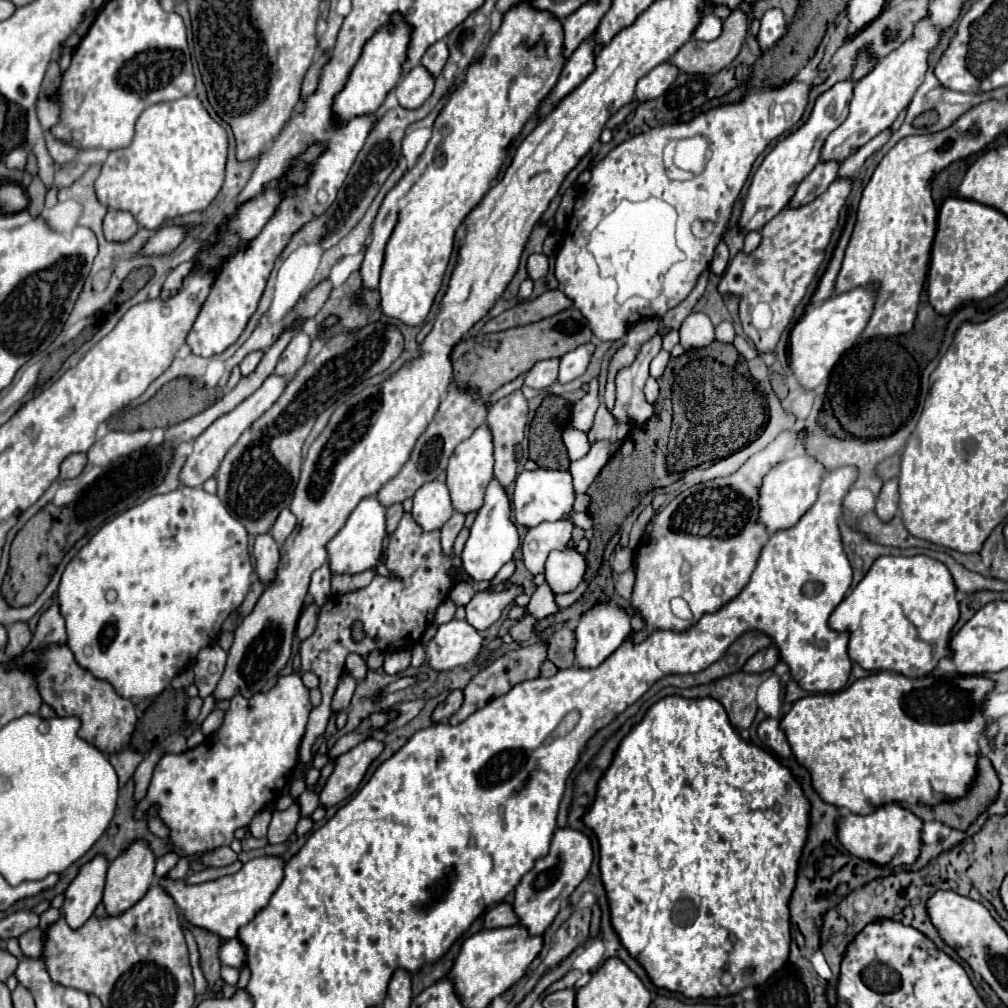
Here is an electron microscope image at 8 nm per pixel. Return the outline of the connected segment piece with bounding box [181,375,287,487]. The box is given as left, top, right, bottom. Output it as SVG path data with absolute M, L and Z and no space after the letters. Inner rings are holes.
M269 375L263 385L253 393L249 395L245 401L241 401L233 411L221 415L221 419L215 419L193 443L193 453L187 457L187 463L185 467L181 469L181 481L183 485L189 485L189 487L195 487L195 485L203 485L209 477L215 475L217 467L221 465L225 453L229 451L229 447L239 439L239 435L255 421L259 419L259 415L263 415L283 393L283 389L287 387L287 379L281 379L279 375Z

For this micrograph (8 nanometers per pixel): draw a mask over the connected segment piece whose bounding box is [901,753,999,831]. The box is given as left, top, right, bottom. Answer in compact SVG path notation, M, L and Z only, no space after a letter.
M979 753L979 759L977 759L977 777L975 777L973 785L967 789L967 793L963 797L959 797L955 801L945 801L945 803L939 803L939 805L933 805L933 807L919 805L919 803L917 805L905 805L905 803L901 803L901 805L907 807L911 813L915 813L923 821L935 821L937 819L937 821L941 821L941 823L945 823L945 825L949 825L953 829L965 831L977 819L977 815L983 813L987 809L987 805L995 799L997 791L999 791L999 779L995 775L995 769L993 769L991 761L987 759L987 755Z

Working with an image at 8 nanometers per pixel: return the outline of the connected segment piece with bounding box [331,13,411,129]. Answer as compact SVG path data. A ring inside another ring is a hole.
M393 13L389 23L393 25L393 29L389 29L387 25L377 29L375 35L363 45L363 53L361 53L359 61L355 63L355 67L351 69L345 87L333 97L331 111L333 111L333 123L337 129L345 127L345 123L349 123L353 117L377 113L377 109L385 101L385 95L395 89L395 85L399 83L399 79L403 75L403 63L407 61L407 49L409 49L409 41L411 41L411 37L409 37L411 25L407 23L407 19L401 13Z

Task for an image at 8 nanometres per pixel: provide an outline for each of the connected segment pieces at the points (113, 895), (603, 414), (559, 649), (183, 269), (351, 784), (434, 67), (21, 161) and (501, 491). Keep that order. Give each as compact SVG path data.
M135 839L127 849L123 849L121 855L115 857L115 861L109 865L109 871L107 871L107 885L103 895L107 915L119 915L129 907L133 907L147 893L155 877L153 869L155 869L155 855L143 839Z
M601 403L601 407L597 409L595 413L595 423L591 427L591 431L587 433L589 435L589 441L597 441L597 439L613 439L613 433L615 431L615 423L613 423L613 415L605 409L605 405Z
M563 625L561 629L557 629L553 633L553 637L549 639L549 661L553 661L559 669L567 669L575 665L575 635L573 629Z
M187 261L187 263L183 263L183 265L175 267L175 269L167 275L167 281L165 281L165 285L163 285L161 297L163 297L163 299L167 299L173 291L177 291L177 289L181 287L183 277L187 277L191 271L193 271L193 261Z
M367 737L357 747L335 759L335 771L321 791L321 803L325 807L333 807L339 801L351 797L351 793L359 789L369 765L383 753L383 747L383 741Z
M437 41L435 45L431 45L423 59L421 59L421 65L431 73L431 77L439 77L439 73L443 71L443 65L449 57L449 51L447 51L447 43L445 41Z
M21 145L13 151L7 153L5 157L5 165L7 167L17 167L17 171L25 171L25 165L27 165L27 147Z
M493 479L485 491L485 503L479 509L475 523L471 525L471 535L469 535L463 555L461 555L463 569L473 581L491 581L497 575L497 571L507 561L513 559L517 549L519 549L519 533L517 533L515 523L511 521L509 495L507 495L505 487L501 487L501 483L497 483L497 479Z

